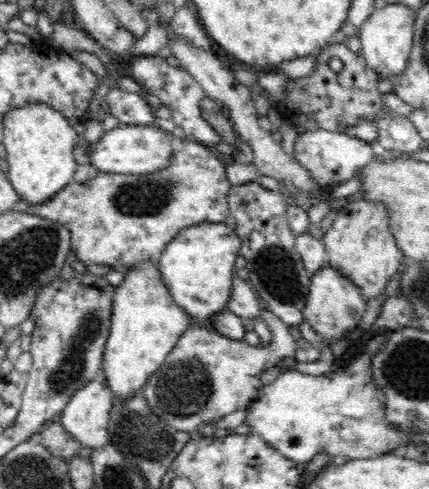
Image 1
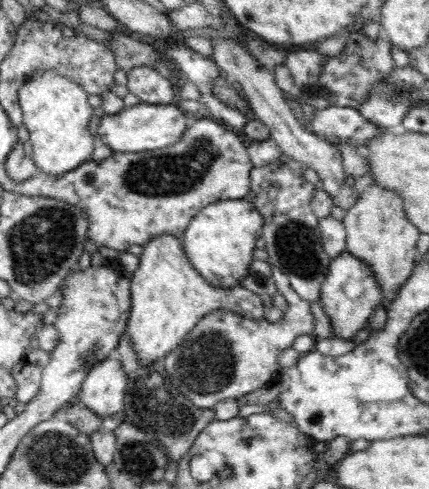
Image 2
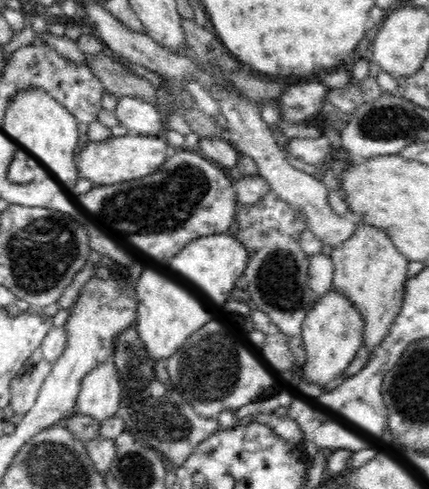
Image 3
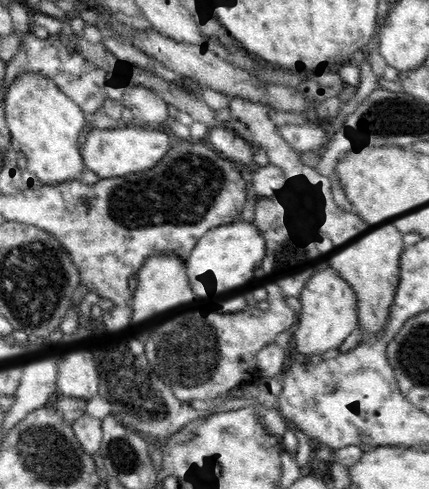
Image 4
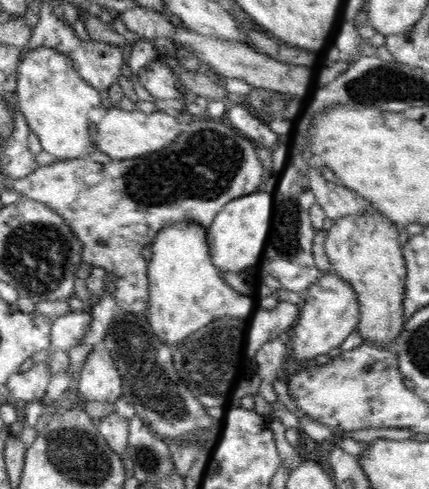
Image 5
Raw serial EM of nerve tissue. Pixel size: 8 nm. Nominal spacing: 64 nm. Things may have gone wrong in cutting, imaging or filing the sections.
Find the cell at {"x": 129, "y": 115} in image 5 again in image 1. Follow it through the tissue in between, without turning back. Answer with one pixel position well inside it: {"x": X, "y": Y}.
{"x": 128, "y": 149}

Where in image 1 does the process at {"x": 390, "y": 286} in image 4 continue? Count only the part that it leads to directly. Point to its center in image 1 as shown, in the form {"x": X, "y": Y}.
{"x": 360, "y": 244}

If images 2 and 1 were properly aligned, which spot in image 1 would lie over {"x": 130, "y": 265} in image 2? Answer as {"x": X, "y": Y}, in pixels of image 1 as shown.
{"x": 109, "y": 286}

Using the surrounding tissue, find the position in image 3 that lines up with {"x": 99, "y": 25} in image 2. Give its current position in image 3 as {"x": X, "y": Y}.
{"x": 90, "y": 53}

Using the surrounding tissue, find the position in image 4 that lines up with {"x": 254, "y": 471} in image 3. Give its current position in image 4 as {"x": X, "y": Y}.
{"x": 239, "y": 458}

